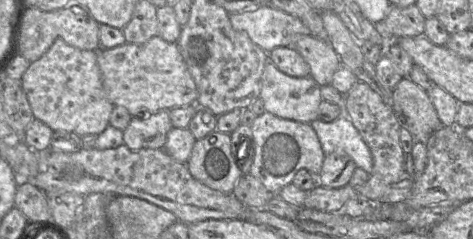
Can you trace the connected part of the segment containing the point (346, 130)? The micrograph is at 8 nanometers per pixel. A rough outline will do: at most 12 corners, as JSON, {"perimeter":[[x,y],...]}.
{"perimeter":[[345,109],[333,122],[316,119],[324,155],[346,154],[368,174],[373,160]]}

